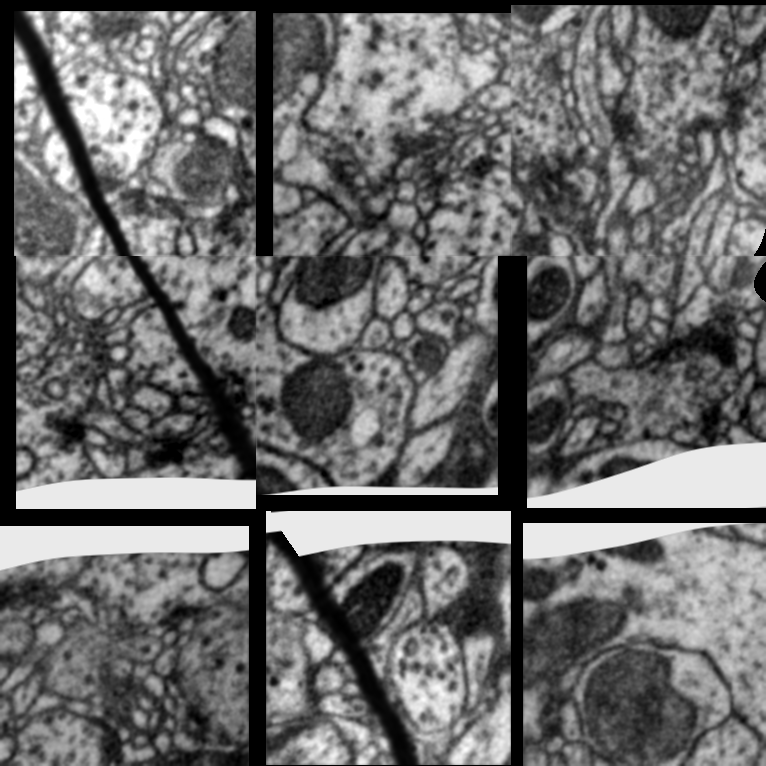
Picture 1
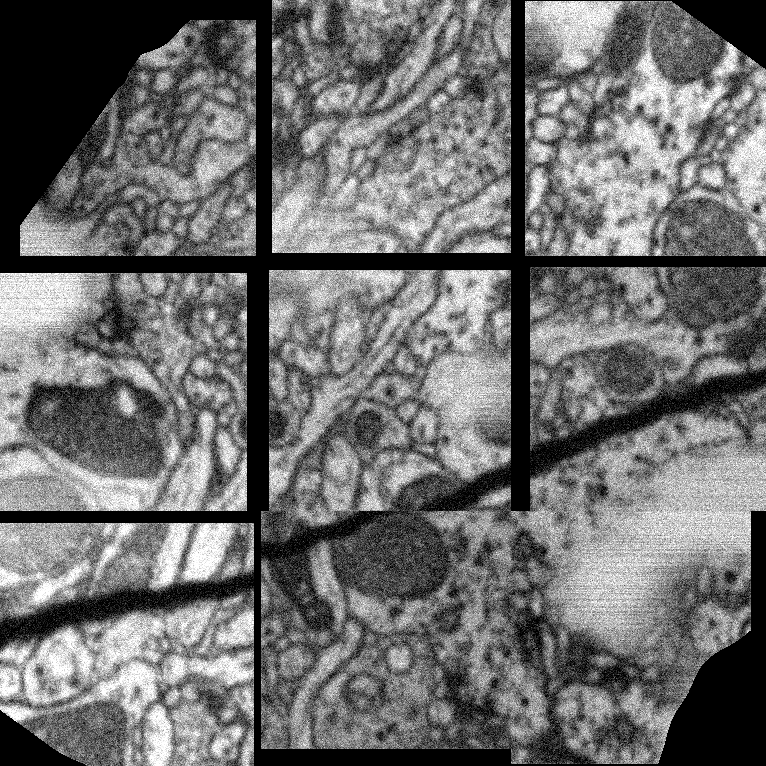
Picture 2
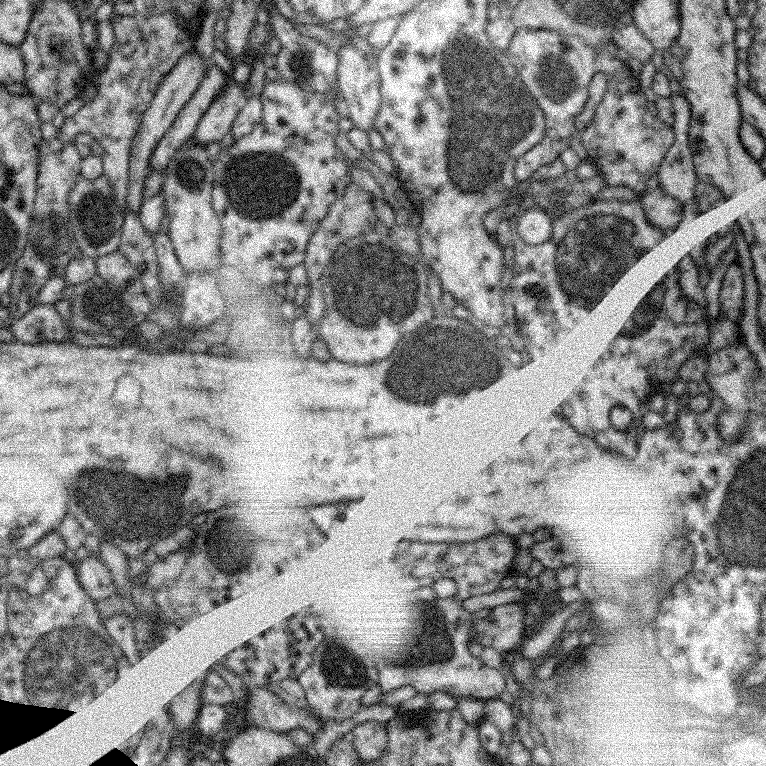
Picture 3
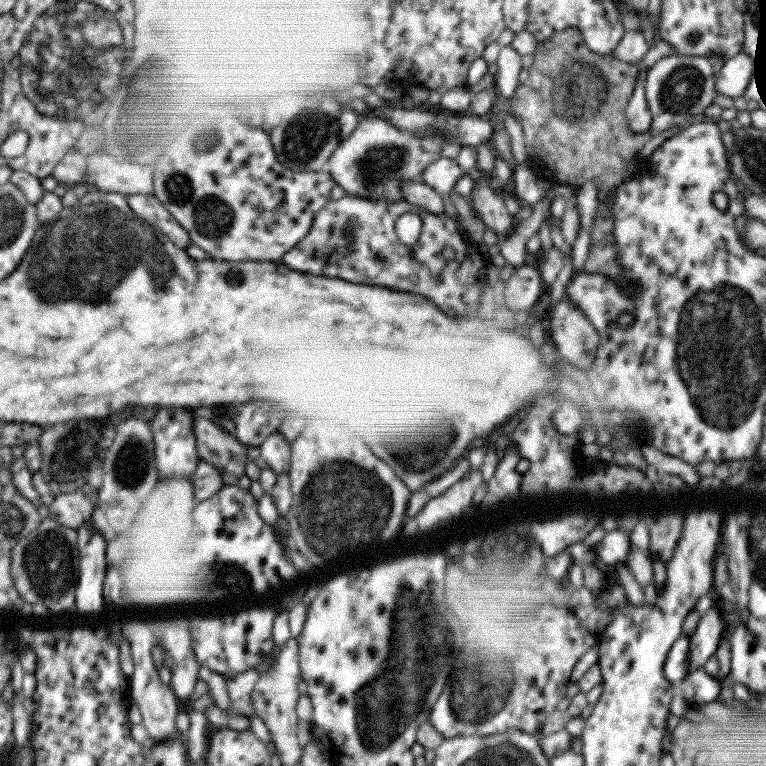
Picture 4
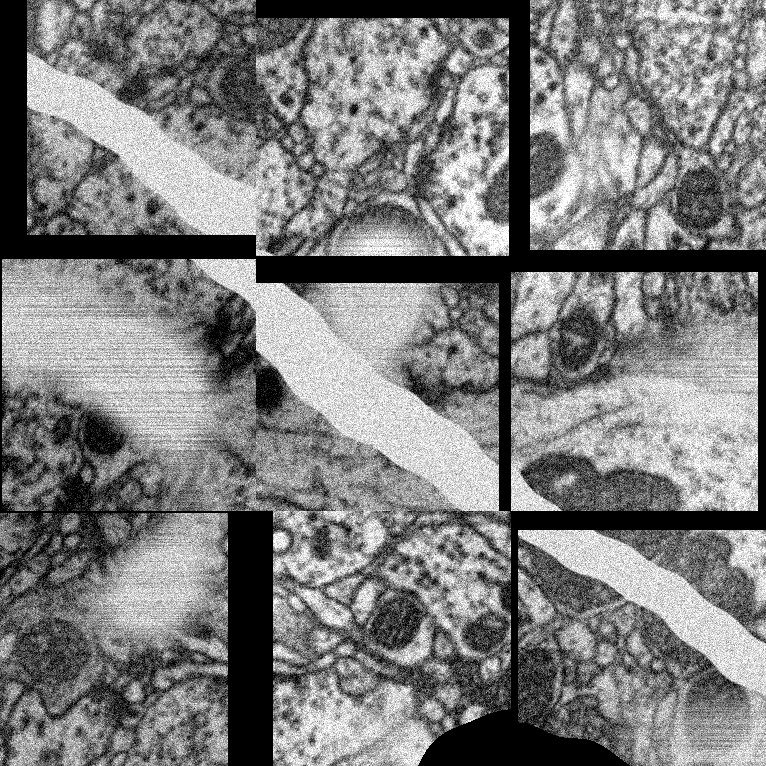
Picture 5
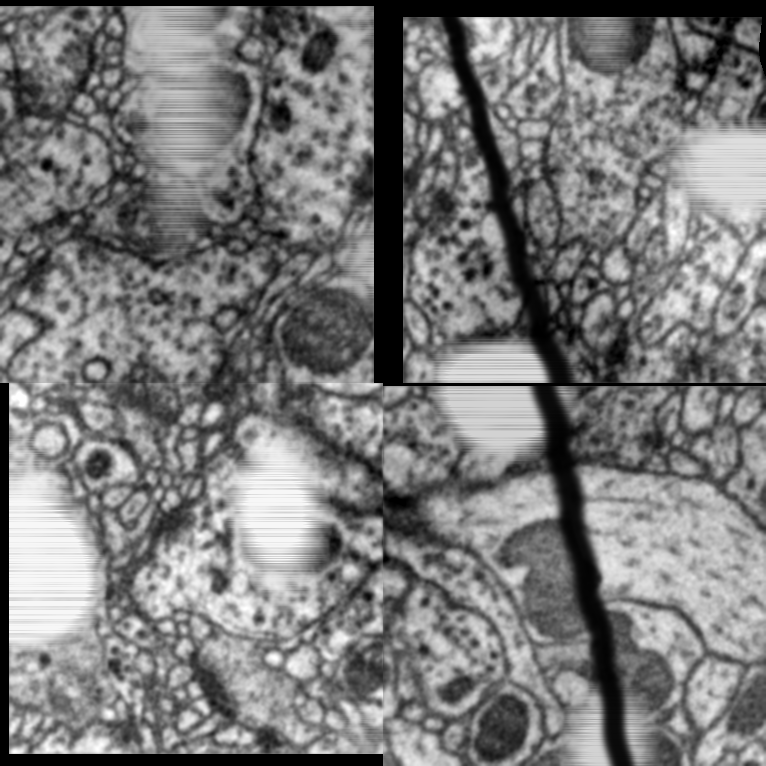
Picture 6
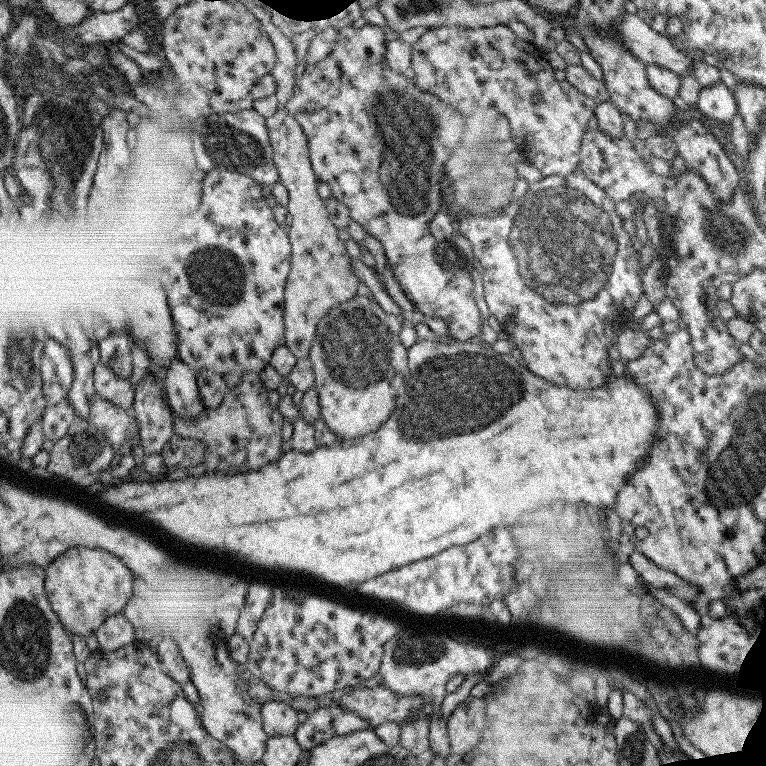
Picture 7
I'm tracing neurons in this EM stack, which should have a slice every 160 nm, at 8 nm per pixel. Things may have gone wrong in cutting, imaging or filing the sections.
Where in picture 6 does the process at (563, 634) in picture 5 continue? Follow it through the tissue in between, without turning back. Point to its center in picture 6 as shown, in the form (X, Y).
(571, 689)

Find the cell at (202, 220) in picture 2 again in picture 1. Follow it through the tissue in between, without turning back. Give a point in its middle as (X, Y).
(719, 276)

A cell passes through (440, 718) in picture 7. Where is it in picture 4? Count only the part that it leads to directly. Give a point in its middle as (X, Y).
(304, 129)

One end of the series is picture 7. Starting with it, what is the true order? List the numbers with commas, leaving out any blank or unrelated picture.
7, 3, 4, 5, 6, 1, 2

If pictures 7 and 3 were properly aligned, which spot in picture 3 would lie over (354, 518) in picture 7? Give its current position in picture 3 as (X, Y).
(329, 444)

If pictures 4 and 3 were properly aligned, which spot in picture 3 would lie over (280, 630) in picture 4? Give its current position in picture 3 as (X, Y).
(351, 111)

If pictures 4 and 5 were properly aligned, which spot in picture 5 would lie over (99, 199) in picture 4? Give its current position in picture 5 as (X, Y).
(573, 612)

